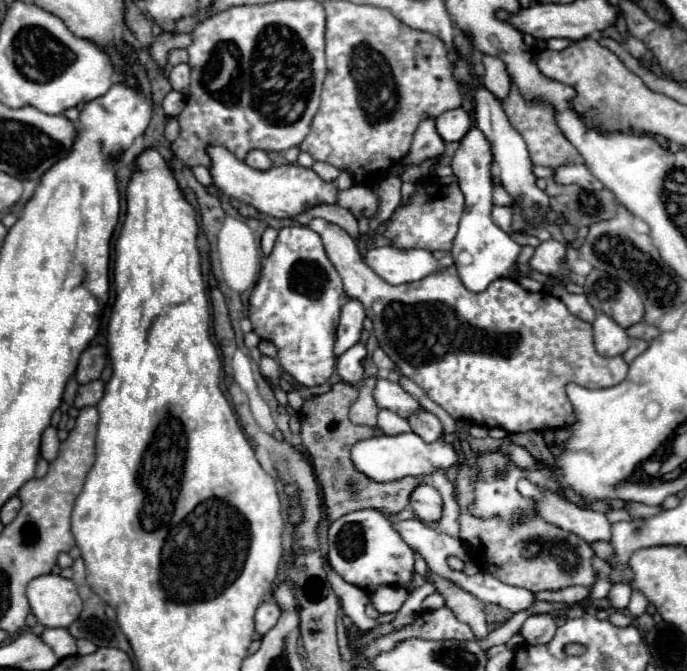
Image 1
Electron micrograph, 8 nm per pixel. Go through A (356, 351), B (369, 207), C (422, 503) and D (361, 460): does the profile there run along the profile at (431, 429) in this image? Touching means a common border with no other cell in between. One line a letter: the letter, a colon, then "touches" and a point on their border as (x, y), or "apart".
A: apart
B: apart
C: apart
D: touches (423, 438)

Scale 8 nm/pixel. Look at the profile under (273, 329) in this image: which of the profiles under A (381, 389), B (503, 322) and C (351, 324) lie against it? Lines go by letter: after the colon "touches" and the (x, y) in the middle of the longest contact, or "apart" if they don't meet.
A: apart
B: touches (328, 258)
C: touches (336, 329)

